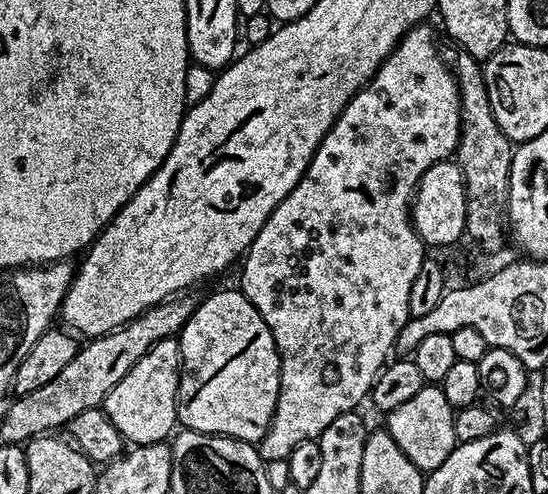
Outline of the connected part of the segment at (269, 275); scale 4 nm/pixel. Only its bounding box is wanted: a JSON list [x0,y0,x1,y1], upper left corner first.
[239,22,460,462]

